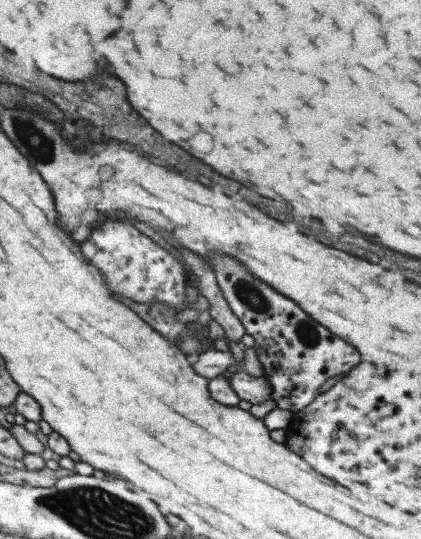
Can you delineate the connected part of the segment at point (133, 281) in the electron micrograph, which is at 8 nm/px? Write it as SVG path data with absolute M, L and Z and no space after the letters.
M103 222L81 244L81 254L95 268L99 268L111 292L135 302L165 304L175 308L177 312L181 310L181 304L185 300L185 286L189 284L181 264L139 230L135 230L135 226L131 226L129 222Z

